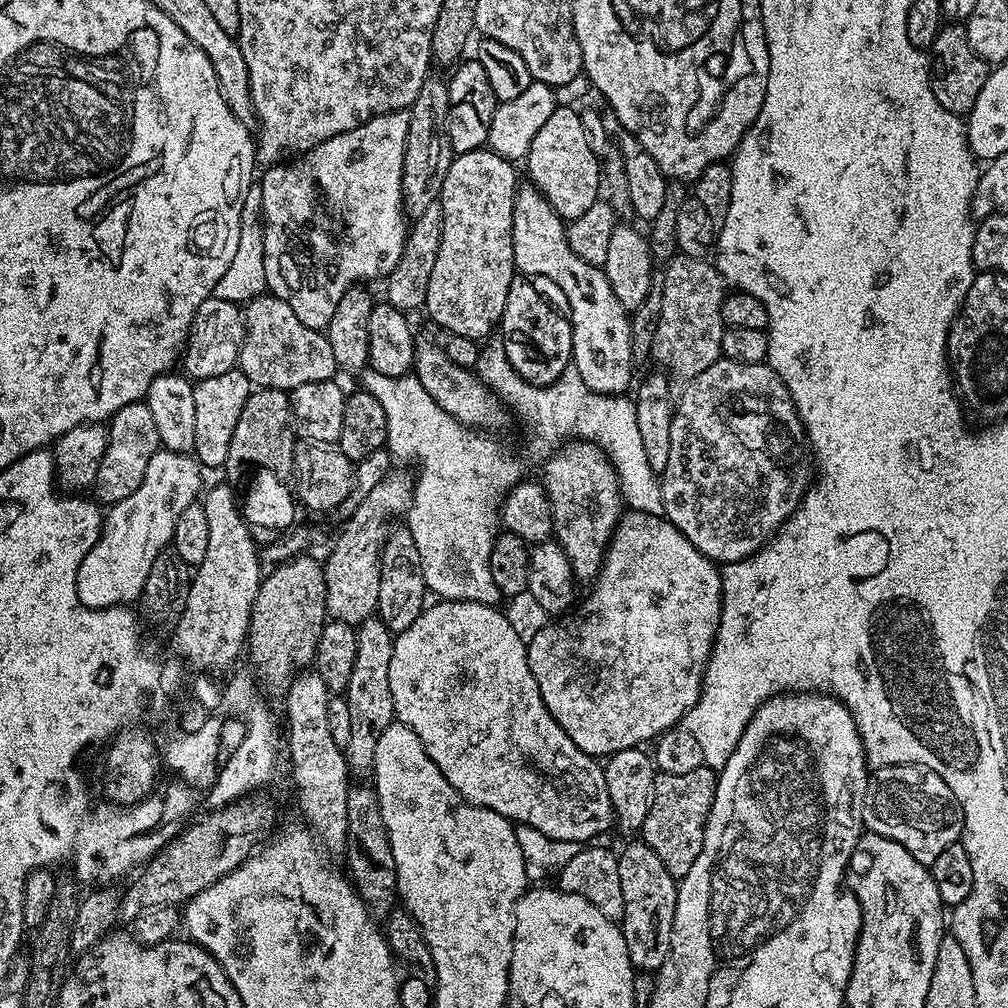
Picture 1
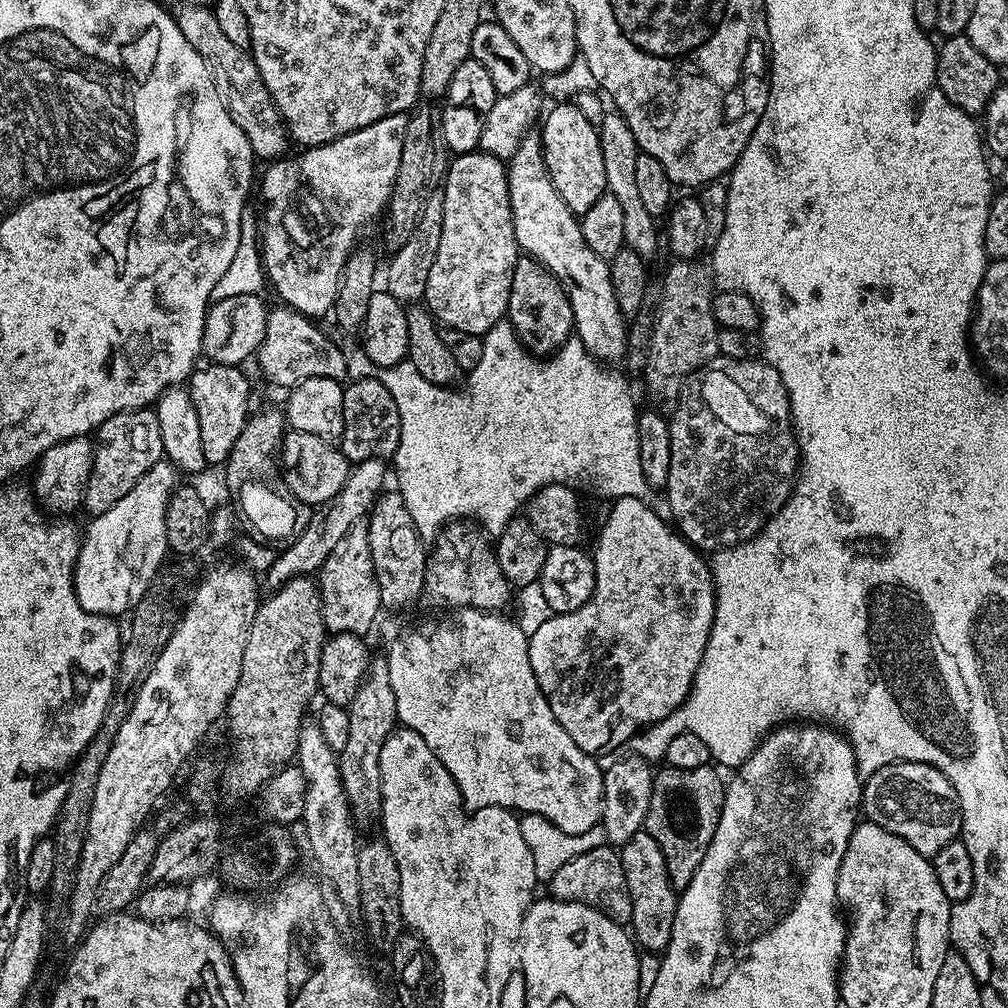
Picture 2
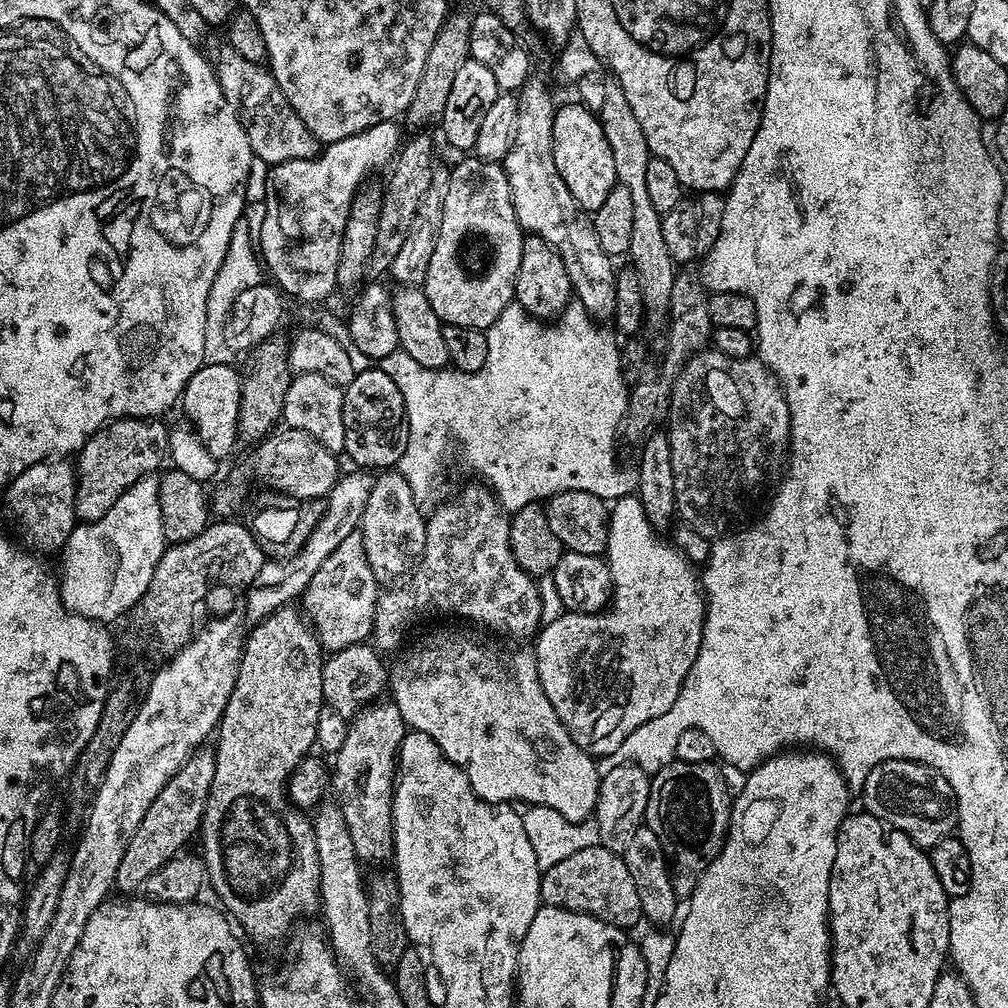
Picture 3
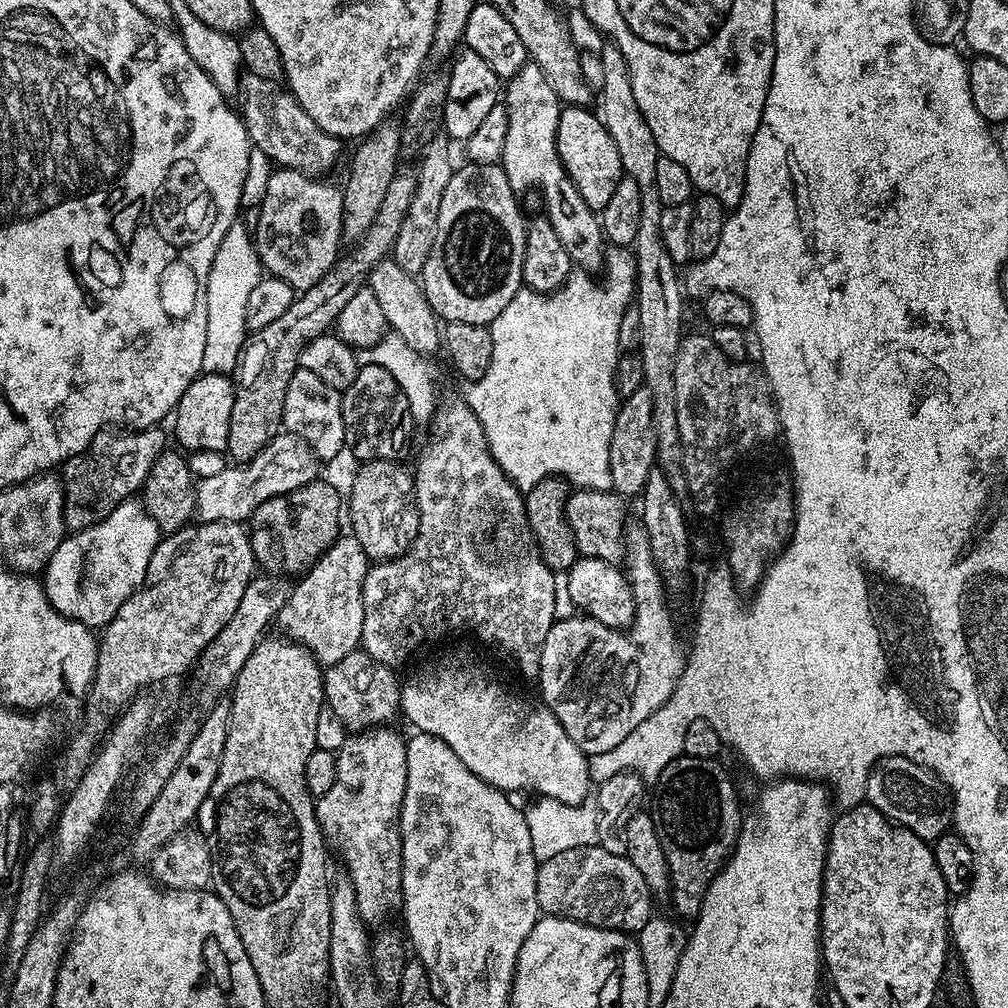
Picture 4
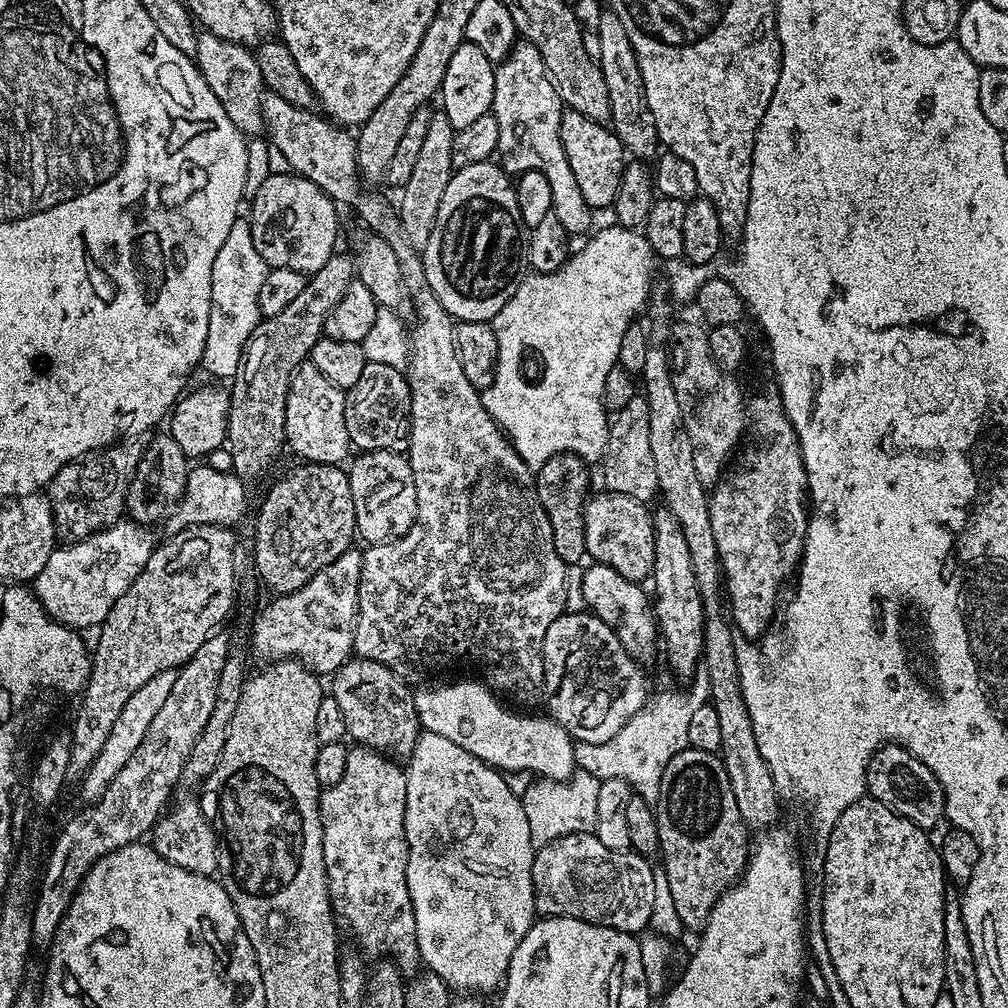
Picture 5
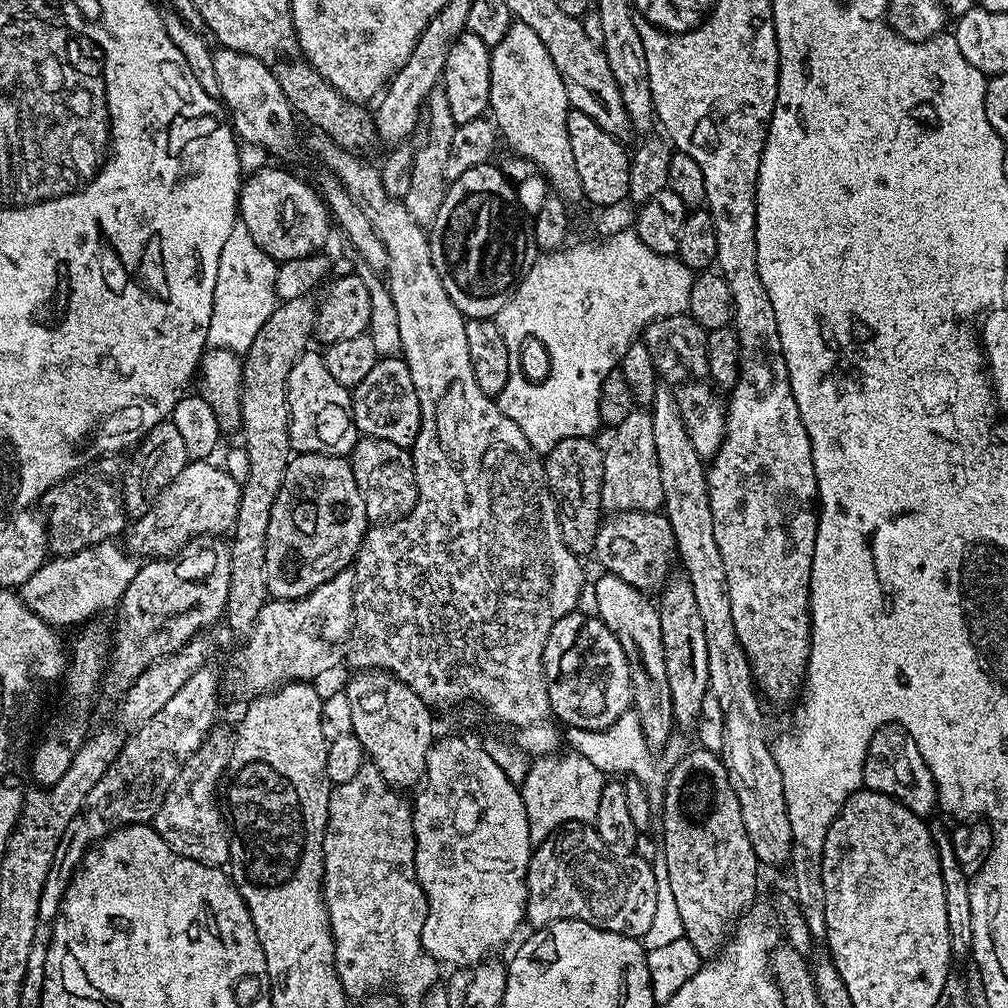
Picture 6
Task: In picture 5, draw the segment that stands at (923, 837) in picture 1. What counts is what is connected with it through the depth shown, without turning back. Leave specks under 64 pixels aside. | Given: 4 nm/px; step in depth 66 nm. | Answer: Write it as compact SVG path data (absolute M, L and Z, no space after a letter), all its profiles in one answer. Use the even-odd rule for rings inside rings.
M891 742L879 748L868 763L867 795L890 806L902 818L922 829L932 830L939 820L945 819L944 791L934 774L914 754Z

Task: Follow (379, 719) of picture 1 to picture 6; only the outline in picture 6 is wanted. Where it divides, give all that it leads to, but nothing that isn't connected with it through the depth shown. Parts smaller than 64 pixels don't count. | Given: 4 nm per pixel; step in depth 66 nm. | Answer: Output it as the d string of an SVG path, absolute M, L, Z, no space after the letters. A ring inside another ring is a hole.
M365 766L350 778L350 782L342 782L333 787L328 803L328 825L324 831L324 882L322 891L324 894L324 905L328 911L328 921L332 927L332 941L336 947L336 973L342 982L345 993L349 997L367 998L381 990L391 989L395 995L399 996L405 1005L419 1005L420 1001L432 988L437 987L442 971L441 965L422 944L422 926L426 922L428 913L428 903L424 897L424 891L418 881L416 881L416 871L414 870L414 854L416 853L416 843L414 842L414 826L412 825L412 810L409 801L403 800L401 793L382 778L382 774L375 766Z

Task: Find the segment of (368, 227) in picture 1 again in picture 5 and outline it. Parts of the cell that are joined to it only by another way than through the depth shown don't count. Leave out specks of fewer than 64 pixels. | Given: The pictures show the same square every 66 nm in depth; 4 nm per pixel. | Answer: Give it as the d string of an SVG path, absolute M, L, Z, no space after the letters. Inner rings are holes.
M287 175L268 176L256 196L250 200L254 246L269 268L313 274L334 254L338 204L305 176Z

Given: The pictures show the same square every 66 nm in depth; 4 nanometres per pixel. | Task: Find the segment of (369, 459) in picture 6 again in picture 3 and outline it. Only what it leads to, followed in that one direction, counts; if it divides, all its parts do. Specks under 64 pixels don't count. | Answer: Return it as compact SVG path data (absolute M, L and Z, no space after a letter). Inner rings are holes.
M384 470L373 479L370 498L366 498L366 510L362 510L359 532L364 535L366 562L374 570L381 585L391 585L399 576L407 577L424 554L426 542L426 516L416 503L410 490L410 482L398 470Z

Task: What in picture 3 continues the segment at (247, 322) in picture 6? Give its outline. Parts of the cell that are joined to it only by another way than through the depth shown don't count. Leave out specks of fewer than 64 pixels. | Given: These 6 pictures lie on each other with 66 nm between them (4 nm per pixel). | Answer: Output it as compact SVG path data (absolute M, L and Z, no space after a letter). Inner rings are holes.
M240 219L230 234L230 246L226 248L226 258L222 258L222 266L218 266L218 274L214 274L214 286L210 286L210 294L206 302L206 346L204 359L209 364L227 364L233 358L234 349L228 343L228 313L237 307L242 290L250 290L250 286L261 283L262 260L258 255L258 244L254 232L248 229L247 219Z

